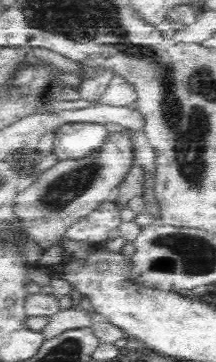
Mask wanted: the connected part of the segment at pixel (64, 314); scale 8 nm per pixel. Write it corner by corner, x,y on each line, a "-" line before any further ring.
72,305
70,308
62,309
54,314
54,316
49,317
48,324
46,324
42,333
45,334
46,339
49,339
65,330
91,327
92,322
94,322
94,314
97,314
94,306
92,310
86,310
82,306

